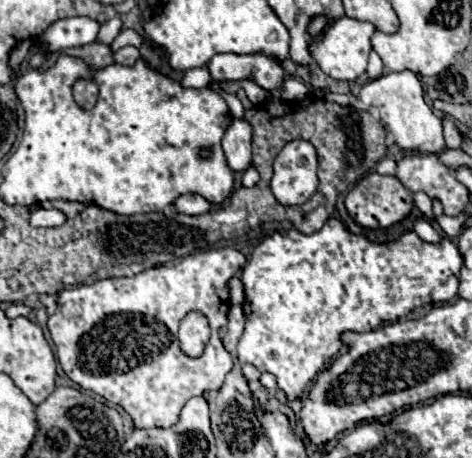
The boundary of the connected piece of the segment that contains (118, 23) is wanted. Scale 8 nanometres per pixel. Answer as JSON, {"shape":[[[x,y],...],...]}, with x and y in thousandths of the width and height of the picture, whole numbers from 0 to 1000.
{"shape":[[[250,37],[220,48],[214,52],[208,70],[206,90],[210,94],[233,98],[254,72],[258,55],[261,50]]]}

